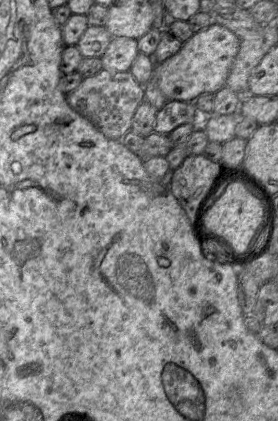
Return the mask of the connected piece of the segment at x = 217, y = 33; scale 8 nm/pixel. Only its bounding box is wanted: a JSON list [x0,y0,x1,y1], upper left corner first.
[157,23,241,102]

